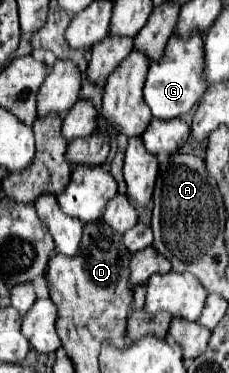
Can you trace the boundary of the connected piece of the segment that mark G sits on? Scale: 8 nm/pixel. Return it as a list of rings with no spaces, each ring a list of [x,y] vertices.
[[[172,34],[168,46],[164,48],[162,58],[150,62],[148,78],[144,84],[144,98],[154,118],[170,120],[184,116],[206,92],[206,82],[202,82],[202,66],[204,66],[202,42],[204,34],[190,34],[190,38],[178,38],[178,34]]]

